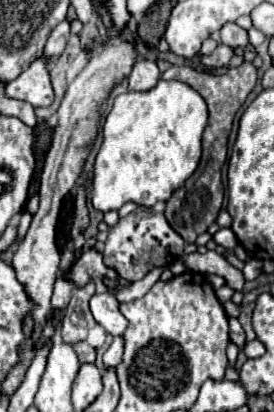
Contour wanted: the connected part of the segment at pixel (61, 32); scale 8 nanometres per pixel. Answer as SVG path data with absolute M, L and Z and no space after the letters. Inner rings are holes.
M62 20L62 22L52 30L52 34L50 34L48 42L46 42L46 48L44 48L44 56L46 56L46 58L52 58L52 56L62 54L68 36L70 36L70 22L68 22L68 20Z

